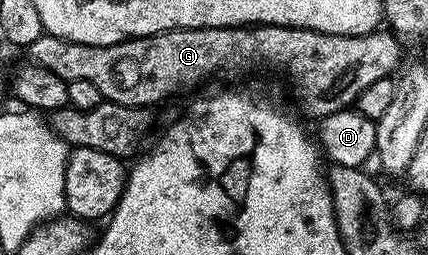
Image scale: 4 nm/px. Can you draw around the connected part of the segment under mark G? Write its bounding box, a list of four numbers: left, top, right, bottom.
[26,26,402,120]

